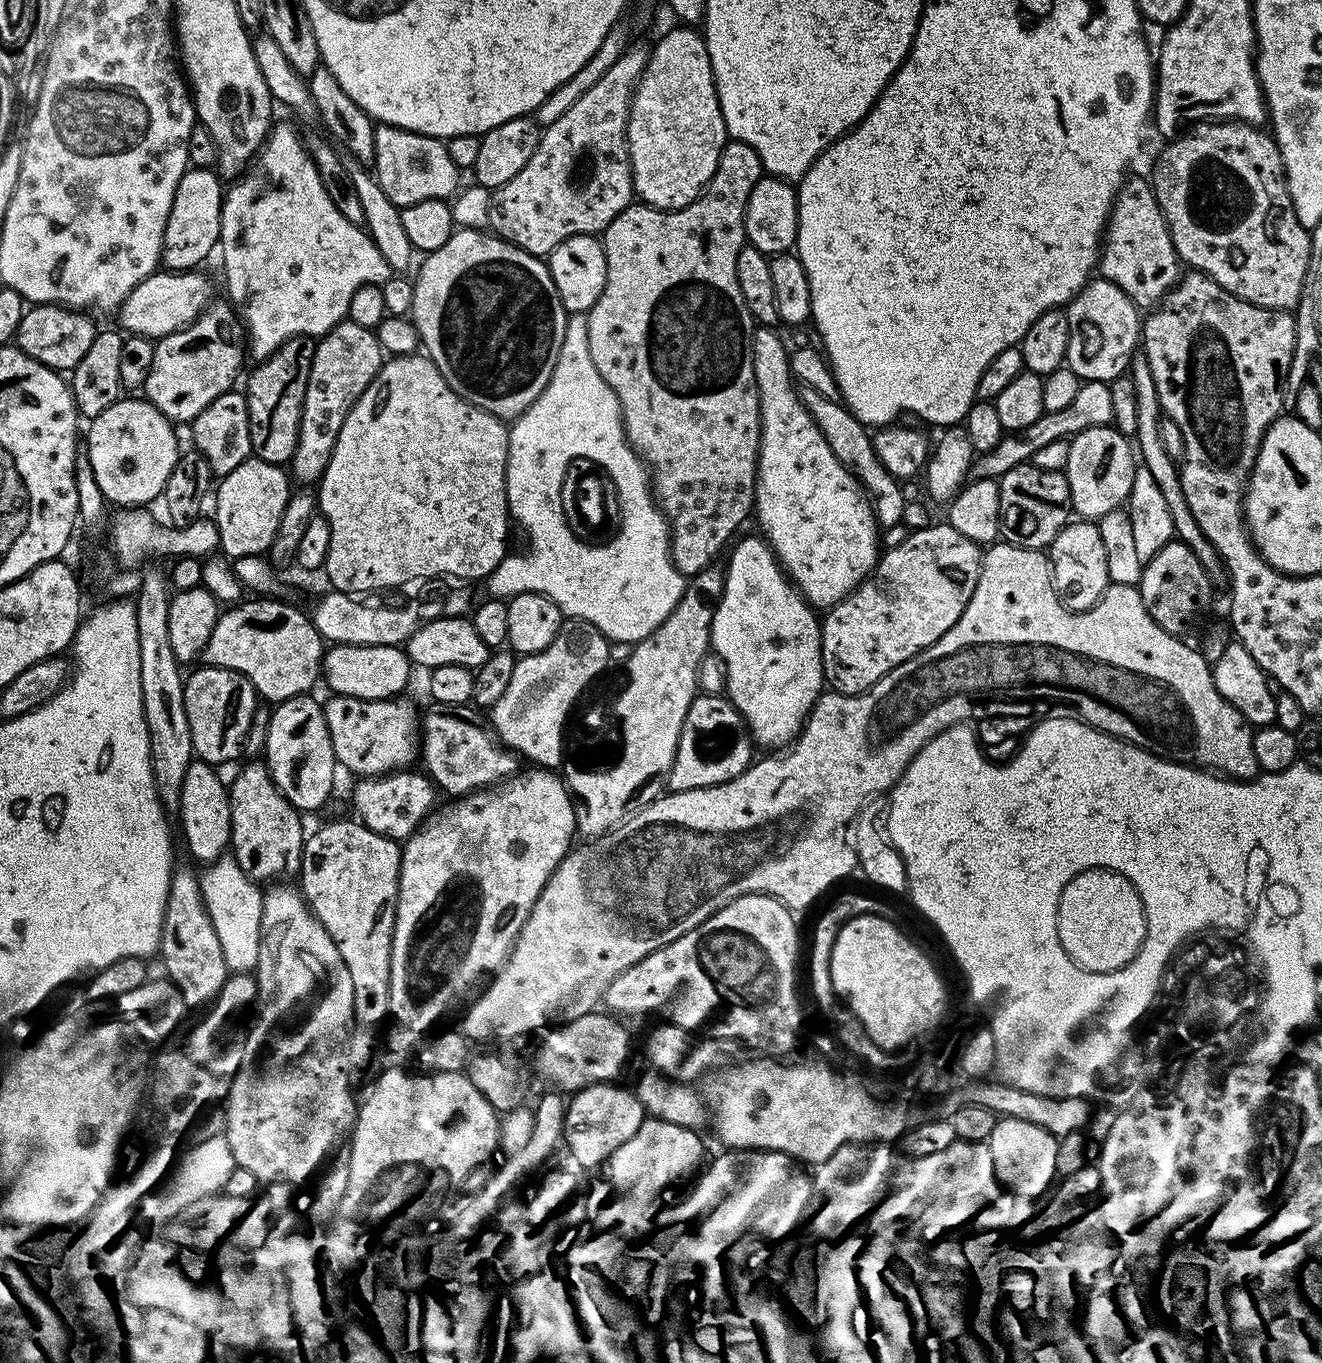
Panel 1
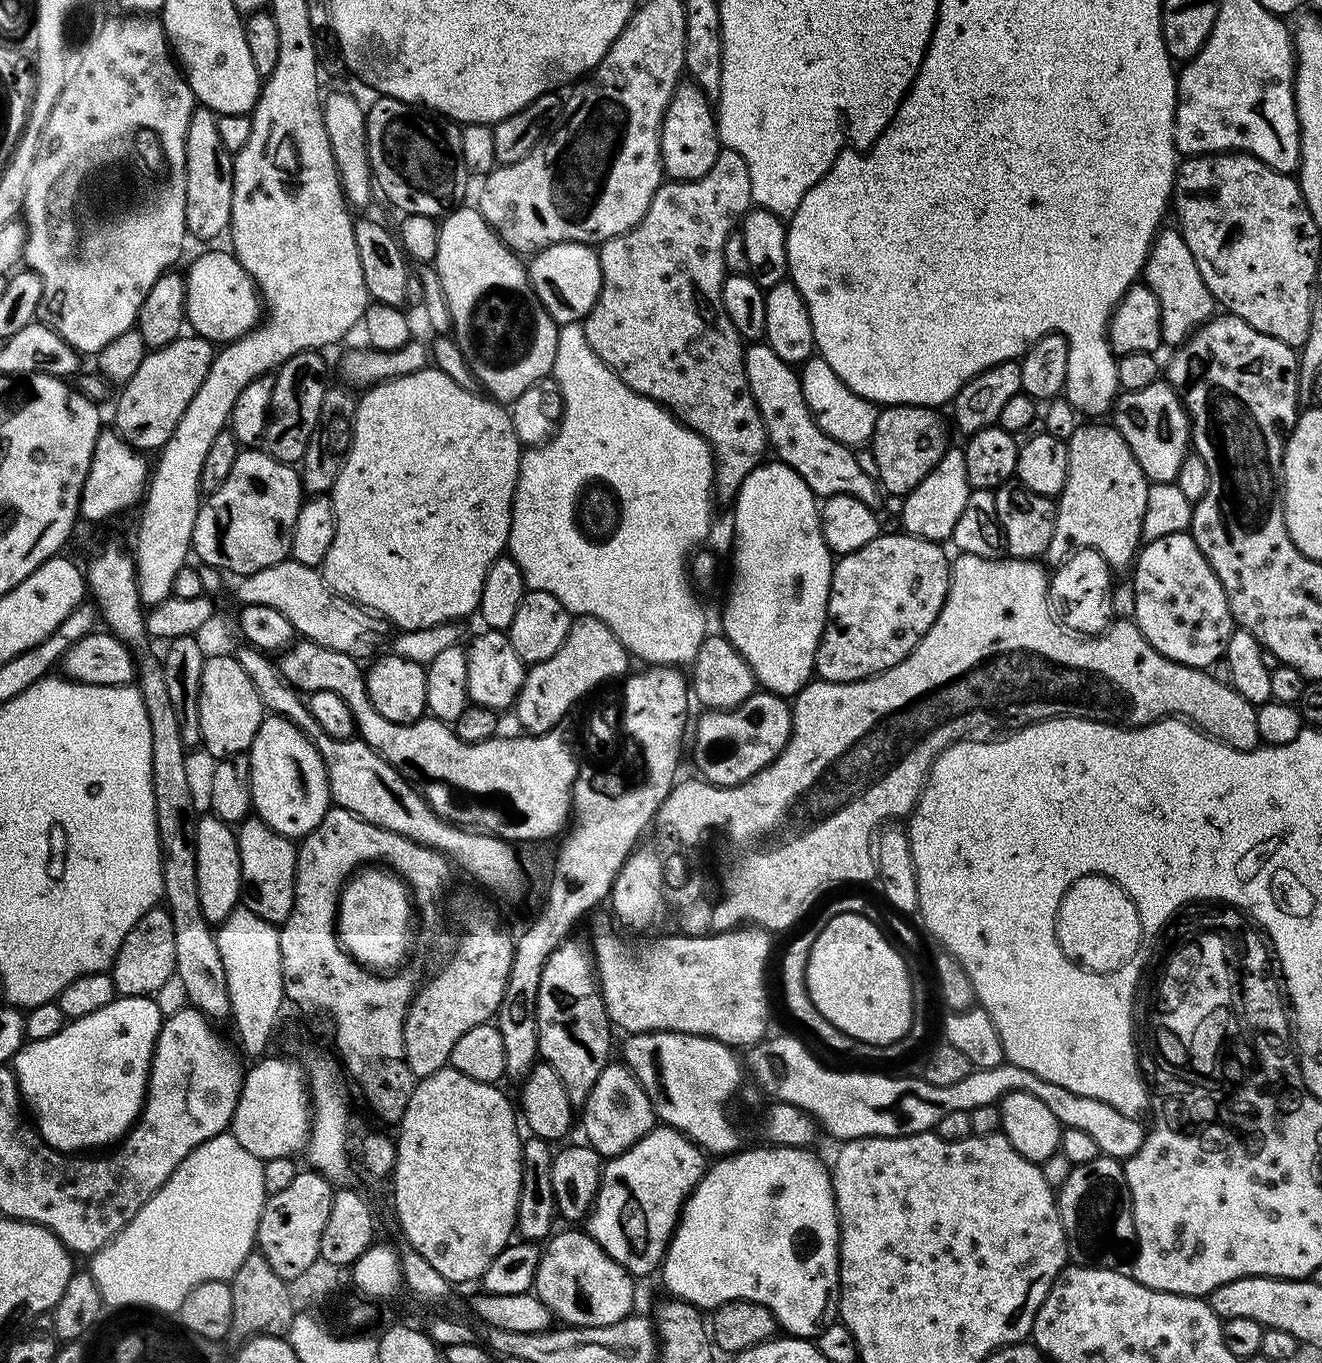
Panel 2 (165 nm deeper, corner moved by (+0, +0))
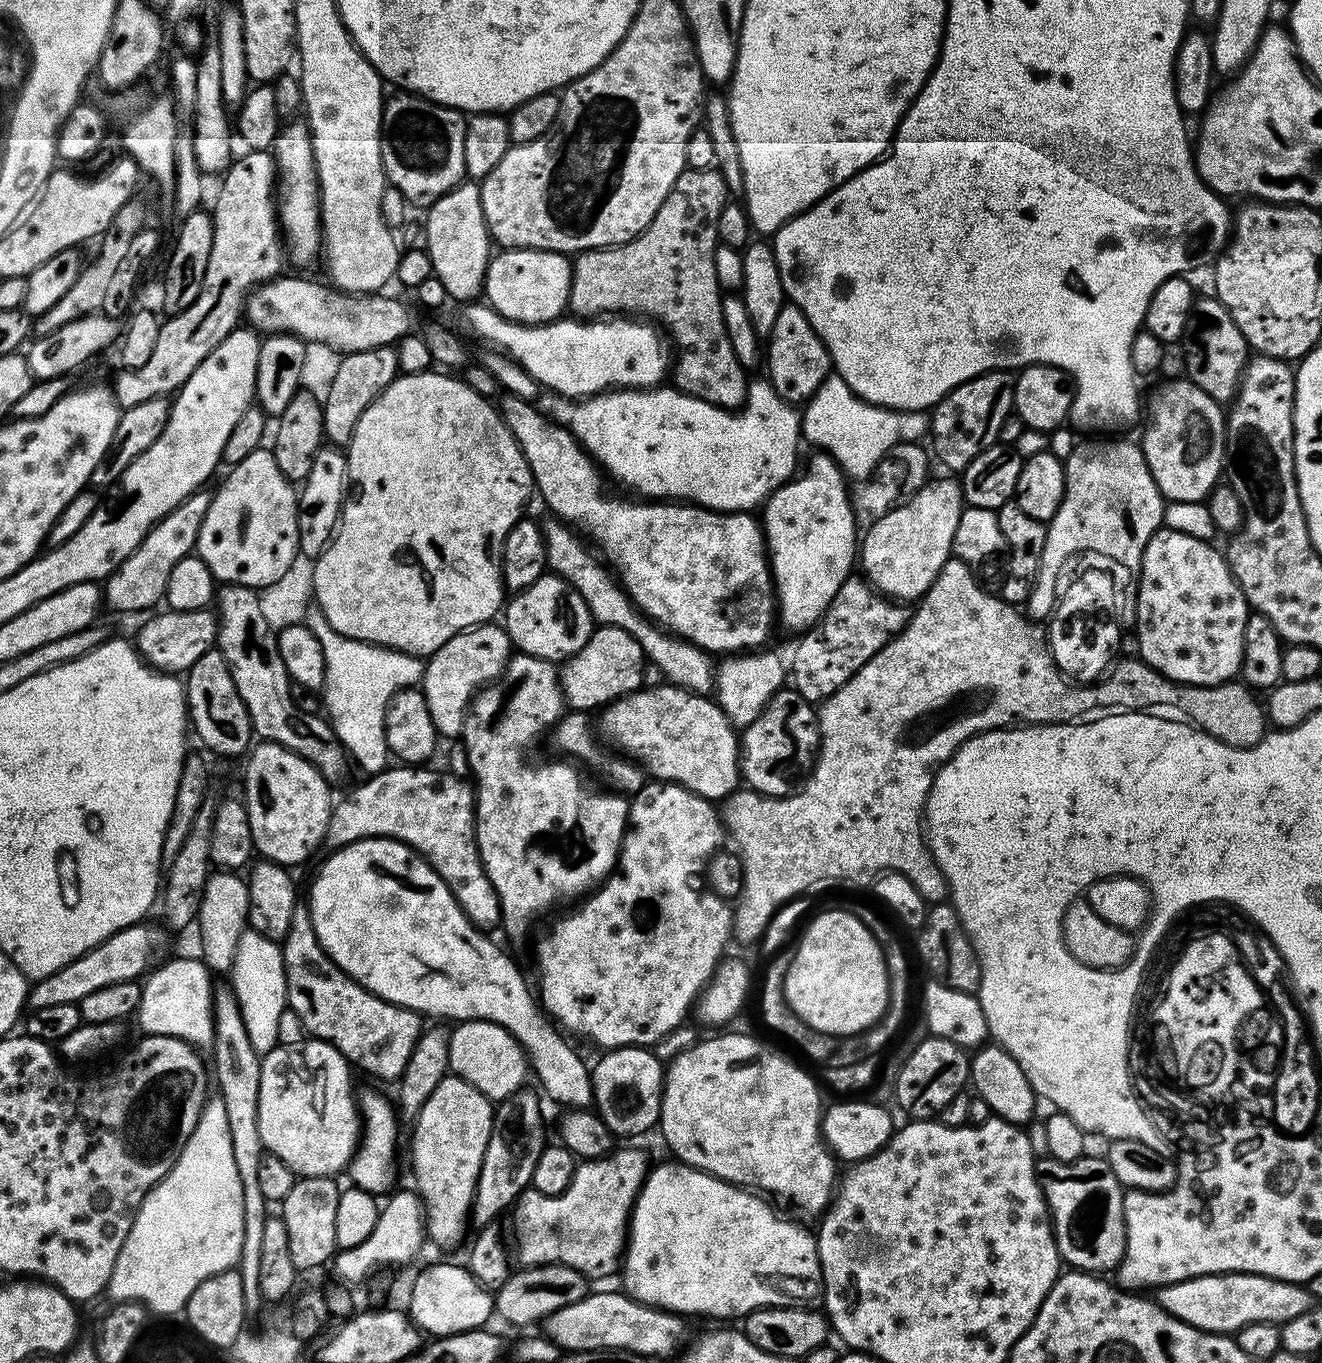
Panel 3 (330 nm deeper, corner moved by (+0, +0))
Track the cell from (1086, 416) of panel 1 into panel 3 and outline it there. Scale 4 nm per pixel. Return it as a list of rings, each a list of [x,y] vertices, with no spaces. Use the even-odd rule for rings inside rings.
[[[1187,378],[1172,380],[1168,388],[1164,388],[1152,401],[1147,401],[1146,416],[1148,421],[1144,424],[1144,437],[1138,440],[1139,447],[1144,453],[1144,461],[1158,486],[1158,490],[1164,495],[1165,501],[1171,502],[1204,502],[1208,495],[1221,483],[1226,472],[1226,453],[1224,451],[1224,422],[1225,409],[1221,401],[1210,398],[1206,390],[1202,390],[1197,384]]]

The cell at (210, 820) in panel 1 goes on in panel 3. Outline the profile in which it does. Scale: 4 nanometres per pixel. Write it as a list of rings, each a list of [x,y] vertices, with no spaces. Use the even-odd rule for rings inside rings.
[[[216,870],[208,877],[200,903],[200,948],[202,959],[213,973],[231,973],[232,963],[238,950],[238,942],[249,927],[248,908],[252,905],[248,893],[248,882],[243,875],[235,872]]]

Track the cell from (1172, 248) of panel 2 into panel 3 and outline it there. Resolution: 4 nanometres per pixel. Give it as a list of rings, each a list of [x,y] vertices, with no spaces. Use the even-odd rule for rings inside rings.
[[[1208,294],[1204,301],[1199,301],[1200,316],[1204,321],[1200,324],[1200,333],[1197,336],[1185,335],[1184,344],[1184,368],[1187,379],[1197,384],[1210,398],[1221,402],[1228,402],[1235,397],[1237,388],[1240,387],[1240,376],[1244,372],[1244,366],[1250,359],[1250,349],[1242,330],[1230,318],[1226,306],[1216,299],[1215,295]]]

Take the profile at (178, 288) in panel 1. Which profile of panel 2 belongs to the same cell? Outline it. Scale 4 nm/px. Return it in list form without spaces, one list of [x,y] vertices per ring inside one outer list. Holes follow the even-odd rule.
[[[231,251],[204,252],[184,276],[184,315],[186,324],[195,335],[216,346],[230,344],[262,319],[262,301],[256,283],[236,261]]]

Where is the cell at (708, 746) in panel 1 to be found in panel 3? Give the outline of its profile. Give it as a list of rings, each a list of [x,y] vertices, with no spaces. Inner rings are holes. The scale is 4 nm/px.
[[[785,686],[774,694],[766,710],[740,736],[740,774],[751,791],[762,796],[791,796],[801,787],[802,781],[816,764],[820,752],[820,718],[817,709],[798,694],[795,688]]]

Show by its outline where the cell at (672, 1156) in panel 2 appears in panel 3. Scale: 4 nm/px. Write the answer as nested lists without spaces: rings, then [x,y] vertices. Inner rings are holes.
[[[620,1146],[600,1159],[585,1159],[577,1163],[574,1178],[562,1194],[543,1196],[535,1190],[523,1192],[511,1213],[512,1228],[516,1231],[514,1256],[524,1256],[524,1263],[537,1260],[539,1264],[565,1264],[578,1270],[585,1278],[612,1276],[615,1272],[617,1275],[626,1247],[632,1208],[649,1171],[650,1163],[638,1149]]]

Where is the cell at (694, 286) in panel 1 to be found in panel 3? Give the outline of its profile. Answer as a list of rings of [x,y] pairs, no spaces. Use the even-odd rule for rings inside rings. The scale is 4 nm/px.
[[[712,168],[685,169],[647,230],[629,243],[613,248],[589,248],[571,261],[572,289],[567,307],[576,311],[573,313],[580,318],[596,318],[601,314],[639,314],[653,321],[661,320],[656,322],[665,329],[672,328],[674,363],[670,368],[670,380],[676,391],[685,392],[687,396],[702,402],[710,402],[715,408],[739,410],[748,398],[750,380],[744,377],[747,376],[746,370],[738,362],[734,346],[730,346],[730,334],[726,334],[726,322],[721,308],[722,289],[717,282],[713,260],[718,243],[718,214],[722,214],[729,200],[728,187],[719,172]]]

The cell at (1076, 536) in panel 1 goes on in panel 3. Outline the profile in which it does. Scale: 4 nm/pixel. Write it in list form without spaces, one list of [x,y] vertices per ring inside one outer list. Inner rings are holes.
[[[1088,568],[1081,576],[1073,575],[1070,586],[1066,586],[1064,593],[1055,601],[1056,609],[1052,612],[1052,621],[1046,627],[1046,639],[1058,670],[1069,680],[1087,686],[1097,683],[1109,671],[1113,663],[1112,655],[1115,657],[1120,647],[1122,631],[1122,625],[1116,621],[1116,600],[1118,584],[1112,581],[1111,574],[1100,568]]]

